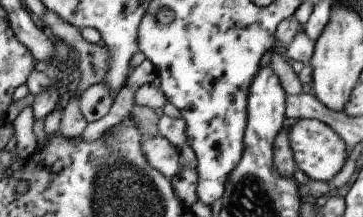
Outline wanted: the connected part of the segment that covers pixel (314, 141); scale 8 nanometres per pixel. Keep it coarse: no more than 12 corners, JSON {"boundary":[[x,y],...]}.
{"boundary":[[302,118],[289,129],[295,167],[330,182],[347,156],[325,123]]}

